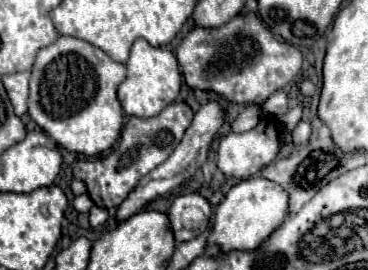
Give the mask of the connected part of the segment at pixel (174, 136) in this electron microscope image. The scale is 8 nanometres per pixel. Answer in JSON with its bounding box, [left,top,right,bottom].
[74,103,194,209]

